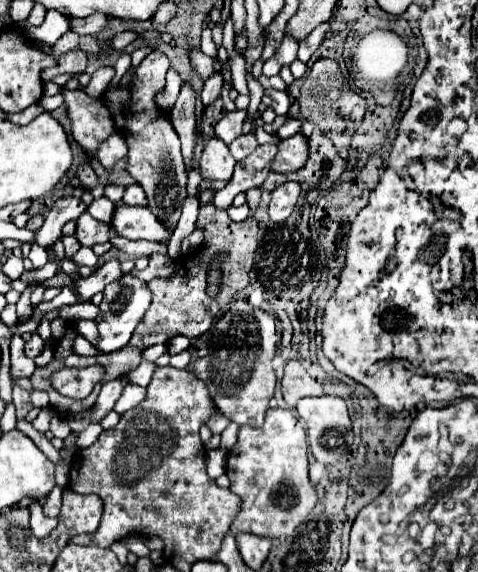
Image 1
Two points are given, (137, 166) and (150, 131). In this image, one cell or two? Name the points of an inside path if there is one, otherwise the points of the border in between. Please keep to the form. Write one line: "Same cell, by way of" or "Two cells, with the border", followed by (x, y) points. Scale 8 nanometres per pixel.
Same cell, by way of (139, 148)

